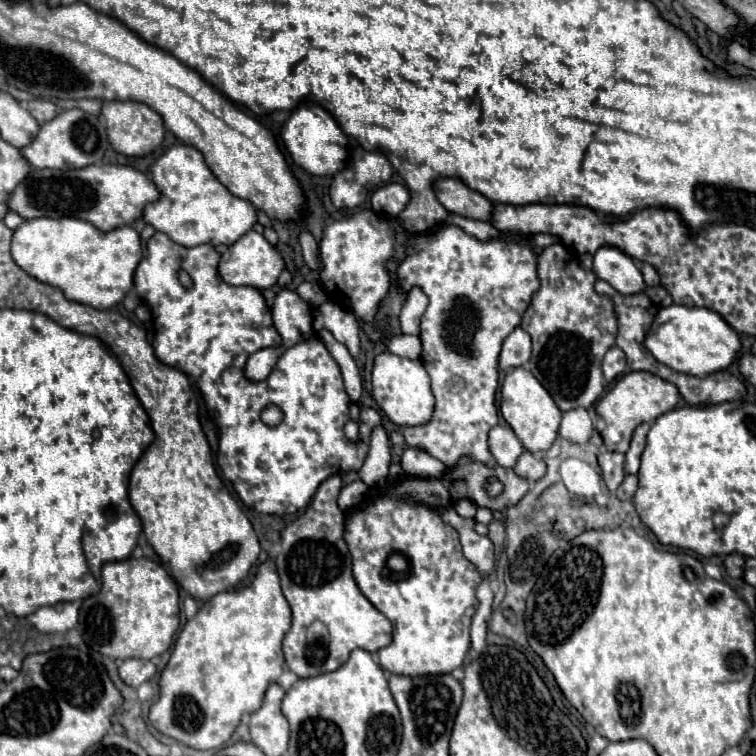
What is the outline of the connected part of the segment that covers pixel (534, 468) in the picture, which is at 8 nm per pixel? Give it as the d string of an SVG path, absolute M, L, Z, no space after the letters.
M525 450L519 456L519 460L517 460L517 464L515 464L513 470L515 470L517 476L521 476L521 478L525 478L529 482L535 482L535 480L539 480L545 474L545 462L539 460L535 454L531 454L531 452Z

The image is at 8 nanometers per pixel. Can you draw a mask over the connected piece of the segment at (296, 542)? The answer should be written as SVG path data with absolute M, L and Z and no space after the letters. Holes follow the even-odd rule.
M331 476L319 486L307 512L283 530L283 548L275 558L283 594L293 610L293 626L283 640L285 664L299 678L313 678L341 668L355 648L377 652L391 644L391 622L363 596L353 578L351 554L343 538L345 514L337 506L341 488L341 476ZM317 620L327 626L329 636L309 644L307 630Z

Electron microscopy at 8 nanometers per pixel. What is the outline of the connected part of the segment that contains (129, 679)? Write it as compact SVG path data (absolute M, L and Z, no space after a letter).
M129 658L119 668L119 676L131 688L137 688L139 684L151 680L155 672L157 672L155 664L151 660L141 660L141 658Z

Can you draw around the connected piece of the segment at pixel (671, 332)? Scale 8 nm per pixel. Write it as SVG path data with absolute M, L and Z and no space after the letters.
M671 304L661 308L645 336L647 350L663 364L673 370L693 374L693 376L707 376L711 372L725 370L737 356L741 342L737 332L709 308L687 308L679 304Z

